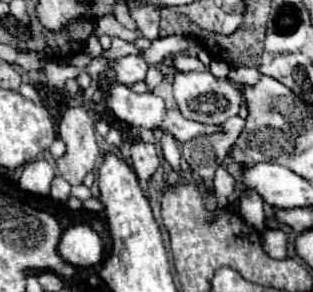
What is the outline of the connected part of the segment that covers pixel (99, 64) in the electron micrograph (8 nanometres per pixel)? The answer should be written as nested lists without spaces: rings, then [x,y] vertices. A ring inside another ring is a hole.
[[[96,58],[90,66],[86,66],[84,68],[84,72],[88,72],[88,74],[92,74],[94,78],[98,78],[98,74],[104,70],[104,68],[108,68],[108,66],[112,66],[114,62],[112,60],[104,60],[104,58]]]

